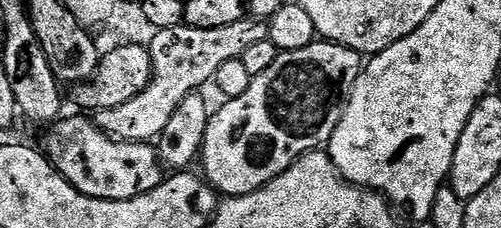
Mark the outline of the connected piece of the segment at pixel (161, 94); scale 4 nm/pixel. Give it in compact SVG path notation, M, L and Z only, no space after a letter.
M242 20L240 22L236 22L235 24L226 24L223 28L191 28L190 26L176 26L175 28L163 28L162 30L156 31L152 35L154 38L147 42L147 49L149 51L149 55L151 56L151 64L153 65L153 75L151 76L151 80L147 84L147 88L143 90L143 92L139 92L136 96L134 96L131 100L127 100L127 104L119 104L115 108L111 108L110 110L98 110L95 114L95 121L100 128L100 130L106 134L108 138L116 138L119 142L148 142L150 144L156 143L157 139L160 138L161 133L163 132L163 128L167 128L167 123L171 121L171 116L175 116L175 112L177 111L177 106L179 104L183 104L183 100L189 94L198 93L202 88L200 86L205 86L214 81L217 77L217 73L219 72L219 68L223 68L223 64L227 64L230 60L235 60L236 58L241 59L243 56L243 52L247 52L247 48L252 48L254 44L259 44L260 42L266 41L269 36L269 24L268 22L259 22L256 20Z

